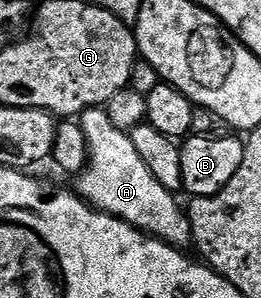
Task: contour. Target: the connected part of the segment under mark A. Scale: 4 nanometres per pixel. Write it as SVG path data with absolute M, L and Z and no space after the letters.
M107 108L88 109L78 118L88 144L88 168L75 178L75 192L93 209L109 213L128 225L142 230L150 237L187 250L193 244L192 228L185 206L176 202L177 194L162 187L154 175L150 175L146 163L134 148L131 136L122 132L110 119Z

